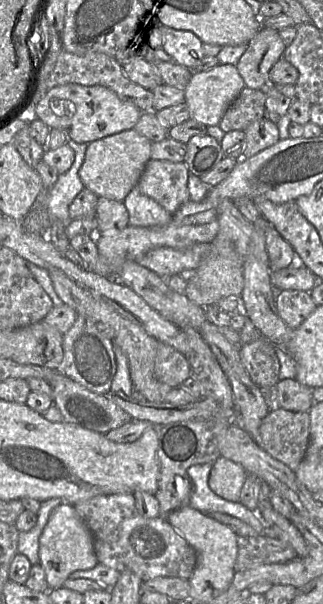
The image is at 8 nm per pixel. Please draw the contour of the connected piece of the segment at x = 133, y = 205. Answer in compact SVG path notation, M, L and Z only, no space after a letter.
M135 186L122 202L129 214L129 225L134 227L162 227L172 215L153 199L143 195Z

